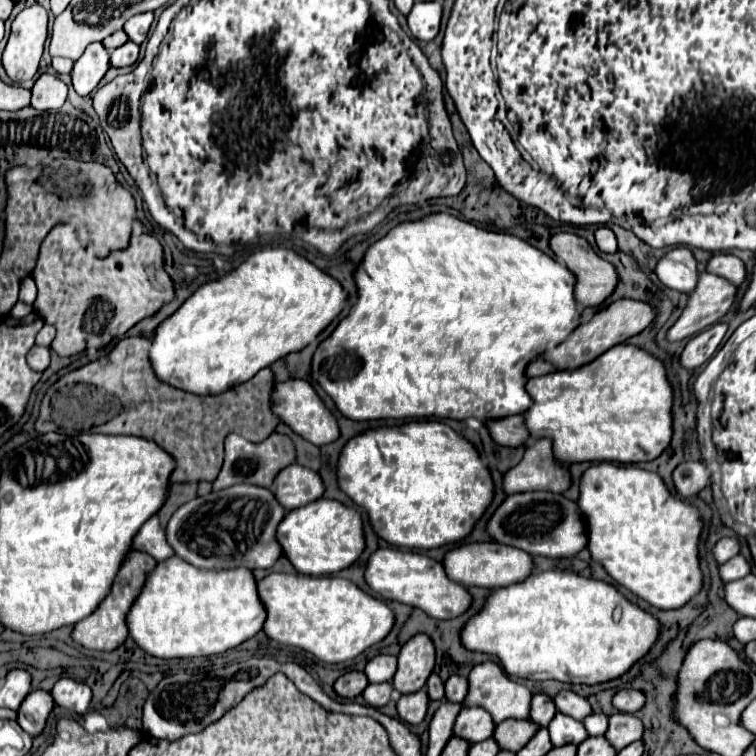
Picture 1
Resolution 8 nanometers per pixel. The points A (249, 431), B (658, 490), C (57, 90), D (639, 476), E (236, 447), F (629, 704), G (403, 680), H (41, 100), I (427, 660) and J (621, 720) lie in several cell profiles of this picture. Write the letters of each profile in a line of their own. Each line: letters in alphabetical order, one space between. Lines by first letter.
A
B D
C H
E
F
G I
J

